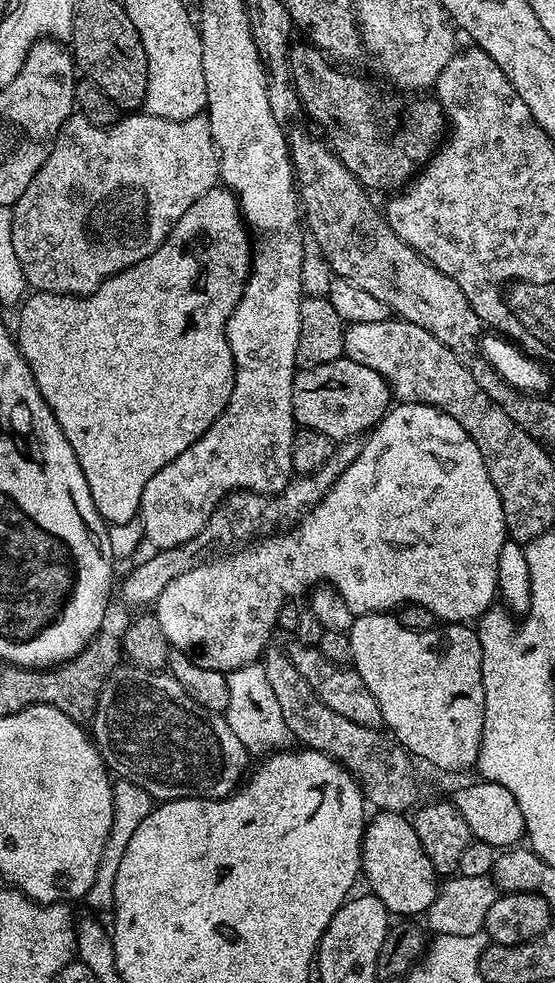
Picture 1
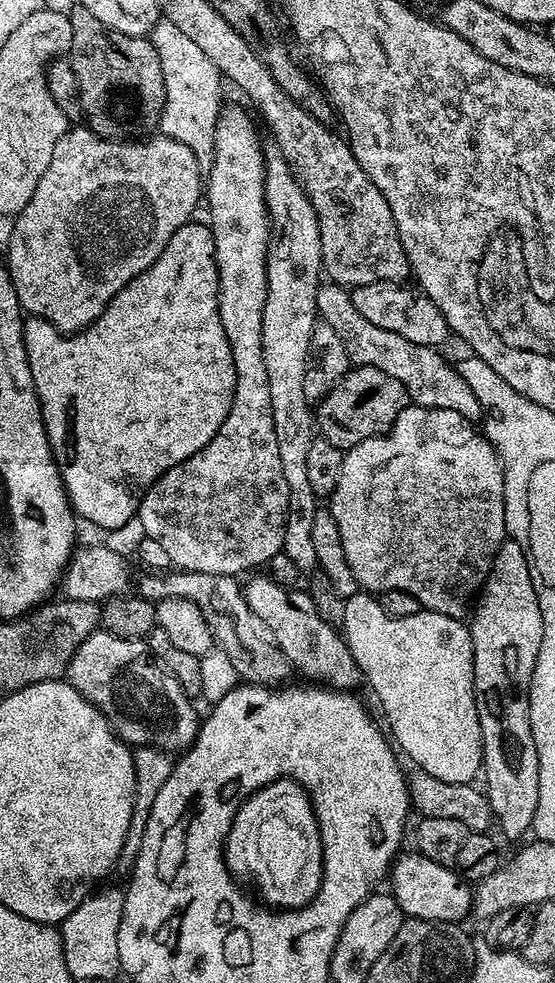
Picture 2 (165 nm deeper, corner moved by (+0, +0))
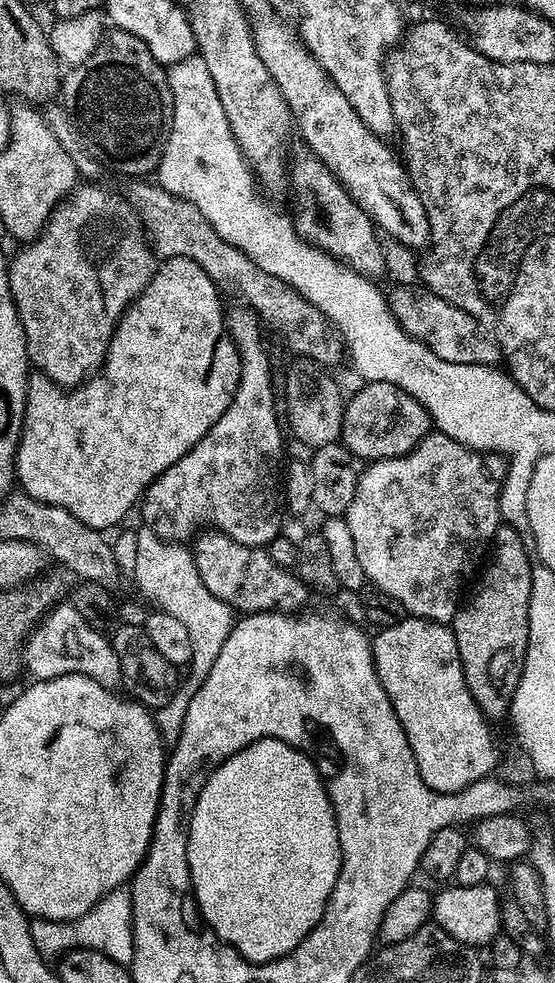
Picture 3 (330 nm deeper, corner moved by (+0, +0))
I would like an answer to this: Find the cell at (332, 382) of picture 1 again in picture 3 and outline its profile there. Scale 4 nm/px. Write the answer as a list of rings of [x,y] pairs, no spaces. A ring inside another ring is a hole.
[[[377,380],[365,383],[360,387],[364,388],[358,389],[353,396],[347,397],[340,440],[361,462],[389,460],[390,458],[405,456],[407,452],[413,452],[426,439],[428,433],[433,431],[434,425],[428,411],[410,394],[406,394],[406,390],[402,390],[390,382],[378,382]]]

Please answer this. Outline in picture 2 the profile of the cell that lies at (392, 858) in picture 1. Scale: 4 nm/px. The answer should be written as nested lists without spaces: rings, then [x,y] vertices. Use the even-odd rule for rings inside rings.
[[[415,850],[401,851],[390,869],[390,895],[398,902],[405,917],[414,920],[437,920],[455,924],[472,911],[473,885],[456,873],[455,867],[430,862]]]

